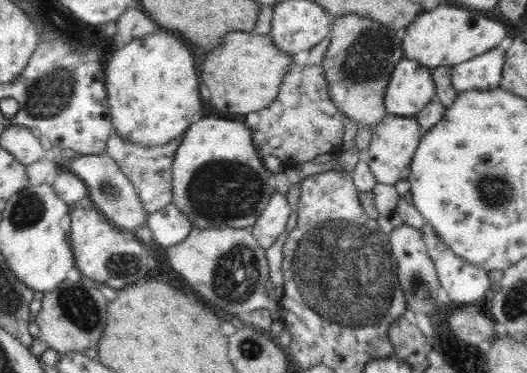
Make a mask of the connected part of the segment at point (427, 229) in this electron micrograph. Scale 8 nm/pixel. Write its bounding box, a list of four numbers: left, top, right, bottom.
[421,222,490,305]

